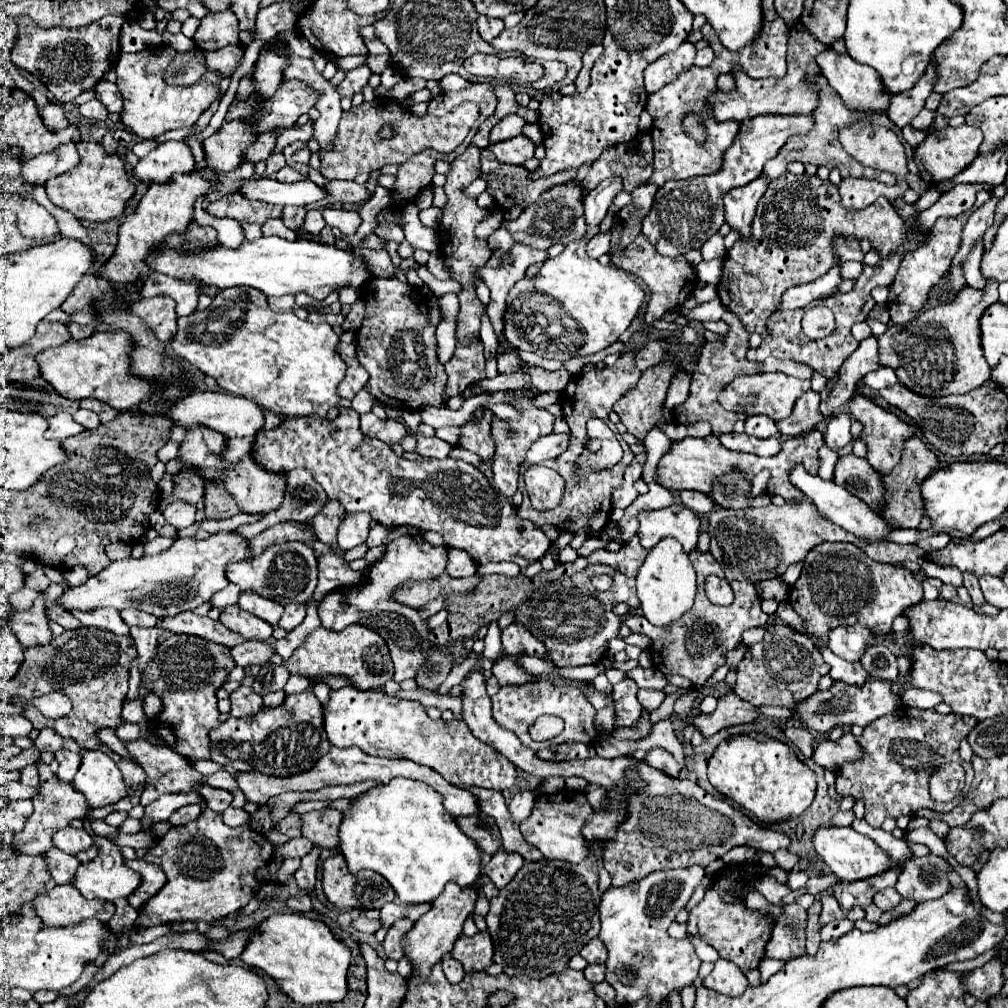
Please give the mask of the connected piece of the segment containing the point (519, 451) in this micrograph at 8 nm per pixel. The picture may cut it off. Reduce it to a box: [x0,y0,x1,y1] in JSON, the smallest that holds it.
[492,397,554,497]

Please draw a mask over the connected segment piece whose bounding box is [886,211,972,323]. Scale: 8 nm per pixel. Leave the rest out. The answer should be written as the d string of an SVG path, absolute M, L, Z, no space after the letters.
M972 211L962 213L958 217L940 217L940 221L936 221L936 225L930 231L930 237L926 241L926 245L922 245L920 249L908 253L890 285L890 295L888 295L888 311L890 311L890 321L892 323L902 323L906 319L912 319L914 315L918 315L922 311L922 307L928 301L928 293L930 289L940 283L940 279L948 273L952 259L956 255L956 249L960 247L960 237L962 237L962 229L966 225L966 219L970 217Z

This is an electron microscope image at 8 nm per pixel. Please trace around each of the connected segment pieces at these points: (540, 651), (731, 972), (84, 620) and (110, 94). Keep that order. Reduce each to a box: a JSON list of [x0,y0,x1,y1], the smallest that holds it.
[[502,623,546,659],[702,959,748,997],[68,609,130,635],[94,79,122,113]]

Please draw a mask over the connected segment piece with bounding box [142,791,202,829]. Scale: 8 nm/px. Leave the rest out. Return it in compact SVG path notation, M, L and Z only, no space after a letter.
M190 791L190 793L168 793L168 795L162 795L158 797L156 801L152 801L148 807L146 807L146 815L142 819L142 827L150 827L152 823L158 823L158 821L168 821L168 817L178 811L180 807L186 807L186 805L198 805L202 803L202 795L196 793L196 791Z

